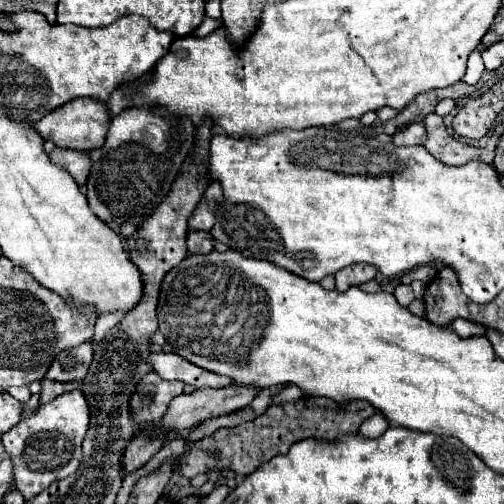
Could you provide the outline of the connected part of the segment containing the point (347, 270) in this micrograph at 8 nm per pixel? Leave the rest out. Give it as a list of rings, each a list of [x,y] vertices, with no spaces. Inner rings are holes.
[[[357,263],[357,265],[351,265],[351,267],[343,267],[339,273],[335,273],[335,281],[337,281],[335,289],[345,291],[349,287],[361,285],[361,283],[373,279],[375,273],[377,273],[377,269],[373,265],[363,265],[363,263]]]

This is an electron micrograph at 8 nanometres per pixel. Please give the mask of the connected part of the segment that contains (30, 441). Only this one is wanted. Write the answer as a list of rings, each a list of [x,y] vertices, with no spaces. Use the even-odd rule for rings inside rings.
[[[69,391],[63,393],[59,397],[55,397],[49,403],[41,403],[39,409],[31,415],[25,417],[19,425],[15,425],[13,429],[9,429],[7,433],[3,433],[3,445],[15,465],[15,489],[29,501],[31,497],[39,495],[43,489],[47,489],[53,481],[65,479],[69,475],[73,475],[81,461],[83,461],[83,451],[81,451],[81,441],[87,433],[87,425],[89,425],[89,405],[83,397],[81,391]]]

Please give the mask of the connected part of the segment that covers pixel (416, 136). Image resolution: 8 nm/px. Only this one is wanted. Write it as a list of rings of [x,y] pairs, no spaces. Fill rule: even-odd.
[[[411,123],[407,129],[393,135],[395,145],[423,145],[427,139],[427,131],[423,123]]]

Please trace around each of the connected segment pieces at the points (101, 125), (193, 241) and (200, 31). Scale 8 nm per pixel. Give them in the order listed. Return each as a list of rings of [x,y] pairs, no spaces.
[[[75,99],[55,109],[47,117],[43,117],[43,121],[35,123],[35,129],[43,135],[43,139],[51,139],[57,147],[91,151],[91,149],[103,147],[109,131],[109,123],[111,123],[111,113],[107,109],[107,103],[95,101],[95,99]]]
[[[189,231],[187,233],[187,249],[189,253],[211,253],[213,251],[213,237],[207,231]]]
[[[205,17],[203,23],[193,31],[193,35],[195,35],[195,37],[207,37],[209,33],[213,33],[213,31],[219,29],[219,27],[221,27],[221,21],[219,21],[219,19],[215,21],[215,19],[211,19],[211,17]]]

